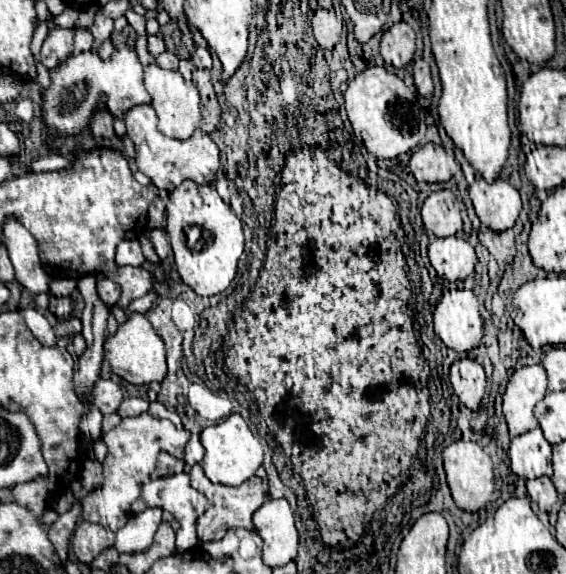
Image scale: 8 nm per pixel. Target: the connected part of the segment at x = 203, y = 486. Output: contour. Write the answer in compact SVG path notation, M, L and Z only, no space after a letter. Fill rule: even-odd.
M194 464L190 470L190 478L192 478L192 488L196 488L198 492L202 492L208 498L208 510L198 518L198 538L200 540L222 540L226 530L230 528L244 528L244 530L256 530L252 516L254 512L266 502L268 494L266 494L266 480L252 476L248 478L244 484L240 484L238 488L230 488L230 486L218 486L212 484L202 470L202 464Z

